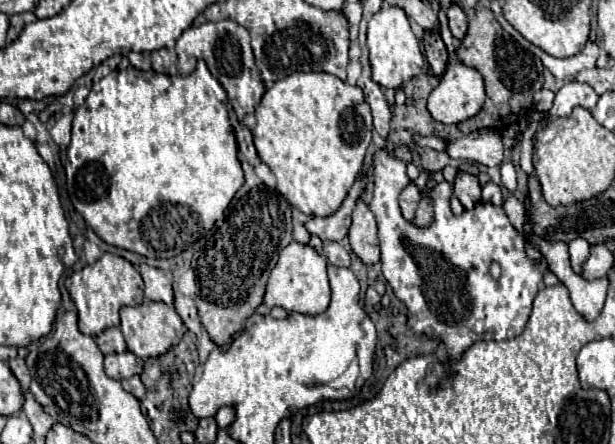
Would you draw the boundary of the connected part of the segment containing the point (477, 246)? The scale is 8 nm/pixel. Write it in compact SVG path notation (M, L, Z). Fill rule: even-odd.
M377 150L373 166L375 190L369 210L375 214L379 226L381 270L393 294L409 310L409 328L419 336L439 340L451 364L477 340L509 340L519 336L539 292L539 280L543 284L549 266L545 258L535 262L525 254L523 236L511 226L505 210L479 202L473 210L455 216L449 208L453 185L443 180L427 192L433 204L433 222L425 228L417 228L403 218L397 204L399 192L409 182L405 162L391 156L387 150ZM493 260L501 264L499 280L489 274Z

